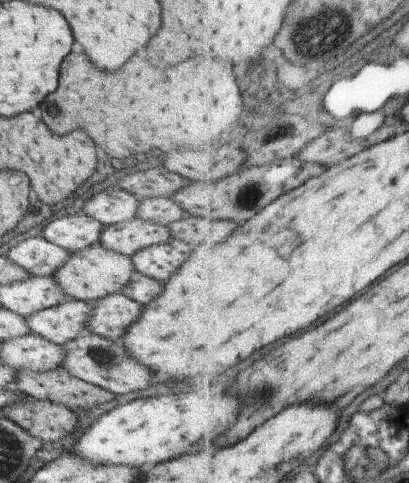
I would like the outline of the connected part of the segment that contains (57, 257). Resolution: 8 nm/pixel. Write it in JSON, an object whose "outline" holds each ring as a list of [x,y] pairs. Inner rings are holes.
{"outline":[[[43,236],[28,238],[8,252],[8,257],[38,277],[52,277],[72,253]]]}

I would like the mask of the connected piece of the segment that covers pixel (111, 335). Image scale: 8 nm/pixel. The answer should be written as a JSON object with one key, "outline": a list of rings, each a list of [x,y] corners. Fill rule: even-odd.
{"outline":[[[114,293],[95,301],[86,331],[113,341],[122,340],[124,332],[140,318],[144,306],[124,293]]]}

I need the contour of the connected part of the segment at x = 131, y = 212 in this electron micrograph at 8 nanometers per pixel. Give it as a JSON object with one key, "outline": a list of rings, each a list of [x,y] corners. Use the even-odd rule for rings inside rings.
{"outline":[[[116,188],[112,194],[98,192],[94,198],[90,198],[88,202],[82,204],[80,212],[86,213],[107,227],[109,224],[120,223],[136,217],[140,203],[137,196]]]}

